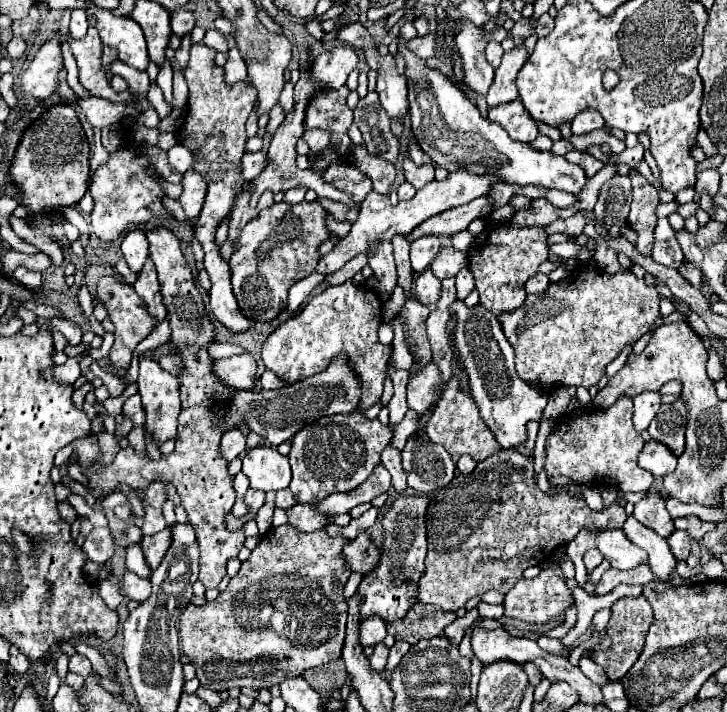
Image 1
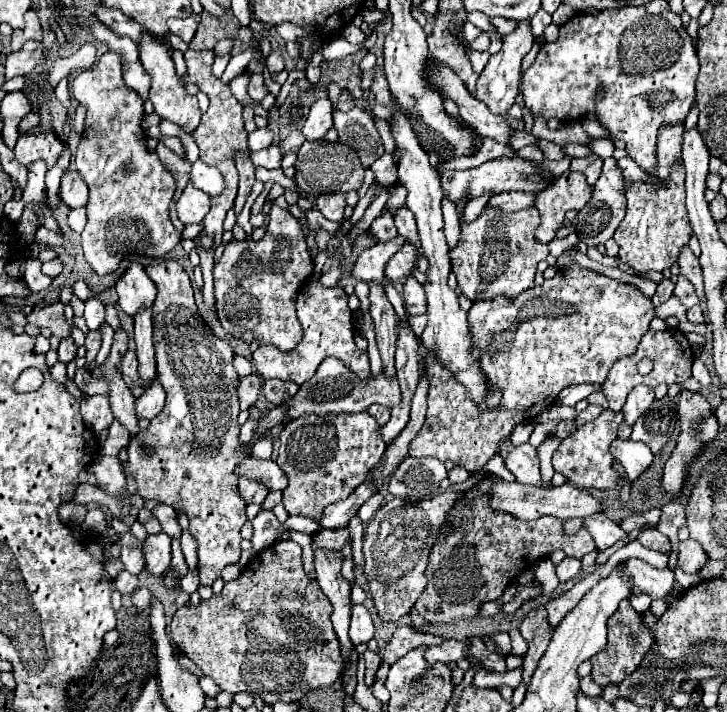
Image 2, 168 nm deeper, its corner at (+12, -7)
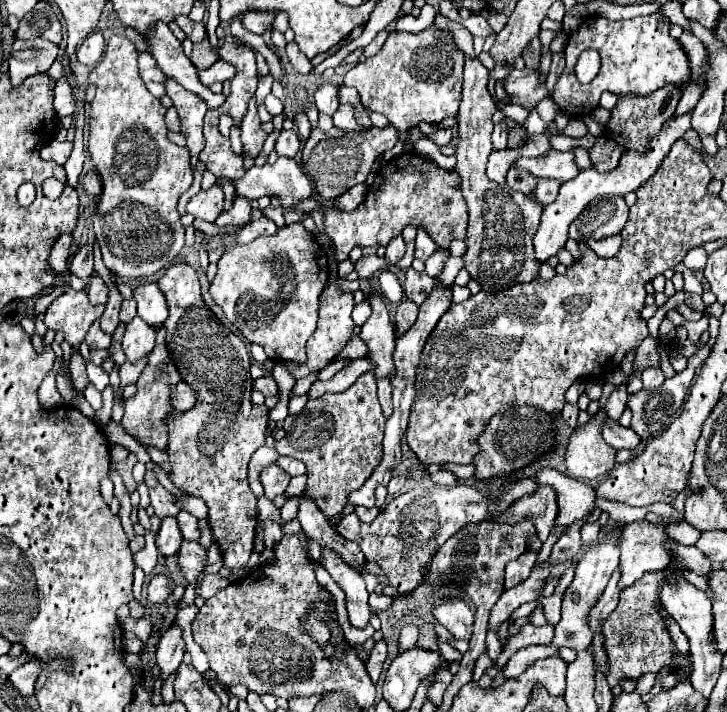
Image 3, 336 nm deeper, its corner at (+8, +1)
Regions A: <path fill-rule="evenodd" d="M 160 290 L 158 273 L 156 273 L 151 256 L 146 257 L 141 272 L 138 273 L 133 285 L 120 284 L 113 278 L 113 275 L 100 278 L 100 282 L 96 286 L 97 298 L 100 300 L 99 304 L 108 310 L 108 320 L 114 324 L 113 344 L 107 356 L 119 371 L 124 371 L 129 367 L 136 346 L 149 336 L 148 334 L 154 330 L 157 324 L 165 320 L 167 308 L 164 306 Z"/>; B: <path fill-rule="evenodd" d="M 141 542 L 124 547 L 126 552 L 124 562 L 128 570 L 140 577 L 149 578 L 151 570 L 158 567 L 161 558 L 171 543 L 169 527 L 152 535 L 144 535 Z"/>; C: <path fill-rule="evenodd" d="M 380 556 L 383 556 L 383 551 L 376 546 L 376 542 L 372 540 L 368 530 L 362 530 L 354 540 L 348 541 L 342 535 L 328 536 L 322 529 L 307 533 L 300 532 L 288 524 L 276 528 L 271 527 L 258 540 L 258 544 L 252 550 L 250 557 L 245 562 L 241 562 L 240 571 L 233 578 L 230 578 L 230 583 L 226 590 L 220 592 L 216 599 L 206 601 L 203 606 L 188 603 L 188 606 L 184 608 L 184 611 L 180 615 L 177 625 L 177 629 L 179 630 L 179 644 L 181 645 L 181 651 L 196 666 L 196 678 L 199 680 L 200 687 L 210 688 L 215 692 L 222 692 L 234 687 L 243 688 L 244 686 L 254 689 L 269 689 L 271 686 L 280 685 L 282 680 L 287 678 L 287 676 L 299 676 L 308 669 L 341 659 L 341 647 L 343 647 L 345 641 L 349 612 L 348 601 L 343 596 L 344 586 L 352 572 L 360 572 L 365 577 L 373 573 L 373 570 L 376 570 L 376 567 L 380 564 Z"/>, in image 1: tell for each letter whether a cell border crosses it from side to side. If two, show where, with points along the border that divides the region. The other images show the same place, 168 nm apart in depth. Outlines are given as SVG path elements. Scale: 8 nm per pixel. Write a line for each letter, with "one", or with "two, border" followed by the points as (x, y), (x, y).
A: two, border (133, 285), (132, 288), (143, 299), (147, 310), (155, 317), (158, 323)
B: two, border (139, 543), (144, 561), (151, 569)
C: two, border (347, 540), (342, 546), (341, 555), (350, 573)

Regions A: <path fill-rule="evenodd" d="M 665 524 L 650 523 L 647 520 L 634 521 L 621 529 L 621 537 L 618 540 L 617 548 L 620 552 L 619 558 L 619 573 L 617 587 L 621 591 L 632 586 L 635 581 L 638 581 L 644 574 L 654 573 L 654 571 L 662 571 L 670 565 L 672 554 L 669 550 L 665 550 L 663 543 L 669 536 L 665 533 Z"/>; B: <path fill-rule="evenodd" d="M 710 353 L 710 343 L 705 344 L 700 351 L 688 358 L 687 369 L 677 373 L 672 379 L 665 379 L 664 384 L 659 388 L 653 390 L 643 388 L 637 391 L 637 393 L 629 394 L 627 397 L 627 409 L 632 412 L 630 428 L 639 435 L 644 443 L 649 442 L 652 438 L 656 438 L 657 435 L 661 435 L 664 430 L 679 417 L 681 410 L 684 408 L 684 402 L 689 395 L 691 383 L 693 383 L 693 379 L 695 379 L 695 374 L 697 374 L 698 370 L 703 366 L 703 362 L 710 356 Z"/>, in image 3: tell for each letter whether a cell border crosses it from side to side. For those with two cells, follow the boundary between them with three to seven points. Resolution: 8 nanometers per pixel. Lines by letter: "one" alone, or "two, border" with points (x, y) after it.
A: one
B: one

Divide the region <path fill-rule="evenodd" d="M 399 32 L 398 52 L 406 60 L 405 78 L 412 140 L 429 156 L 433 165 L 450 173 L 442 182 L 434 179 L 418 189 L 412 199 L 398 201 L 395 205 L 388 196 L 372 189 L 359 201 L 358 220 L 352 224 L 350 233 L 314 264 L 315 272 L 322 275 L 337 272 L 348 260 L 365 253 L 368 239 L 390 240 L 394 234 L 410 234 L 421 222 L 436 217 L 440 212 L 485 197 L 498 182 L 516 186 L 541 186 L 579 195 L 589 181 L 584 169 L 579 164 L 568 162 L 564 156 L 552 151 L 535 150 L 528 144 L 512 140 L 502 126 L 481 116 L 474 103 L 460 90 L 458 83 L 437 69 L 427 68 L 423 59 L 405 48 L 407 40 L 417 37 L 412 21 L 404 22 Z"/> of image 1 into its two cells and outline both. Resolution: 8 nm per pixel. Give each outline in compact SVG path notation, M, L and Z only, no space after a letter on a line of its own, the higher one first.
M404 22L399 30L398 52L406 60L407 100L415 144L429 156L433 165L448 172L464 170L468 174L497 177L502 183L516 186L541 186L548 190L579 195L587 186L589 176L579 164L568 162L564 156L552 151L531 148L523 142L512 140L502 126L484 119L458 83L447 78L439 70L427 68L423 59L405 48L405 43L417 37L413 23Z
M464 170L451 172L447 177L442 182L434 179L429 184L425 184L420 190L418 189L412 199L398 201L395 205L390 202L388 196L379 194L372 189L364 199L359 201L358 220L352 224L350 233L347 234L344 240L335 244L331 251L317 259L317 263L314 264L315 272L322 275L337 272L340 268L343 268L344 263L348 260L354 258L357 254L365 253L368 239L390 240L394 234L410 234L421 222L436 217L440 212L462 206L475 200L475 198L485 197L493 185L501 182L501 179L497 177L476 176L468 174Z

